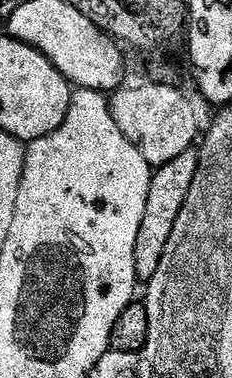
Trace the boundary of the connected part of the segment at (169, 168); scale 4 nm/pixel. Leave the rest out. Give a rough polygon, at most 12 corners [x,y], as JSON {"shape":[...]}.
{"shape":[[194,150],[152,174],[135,273],[157,273],[198,168]]}

